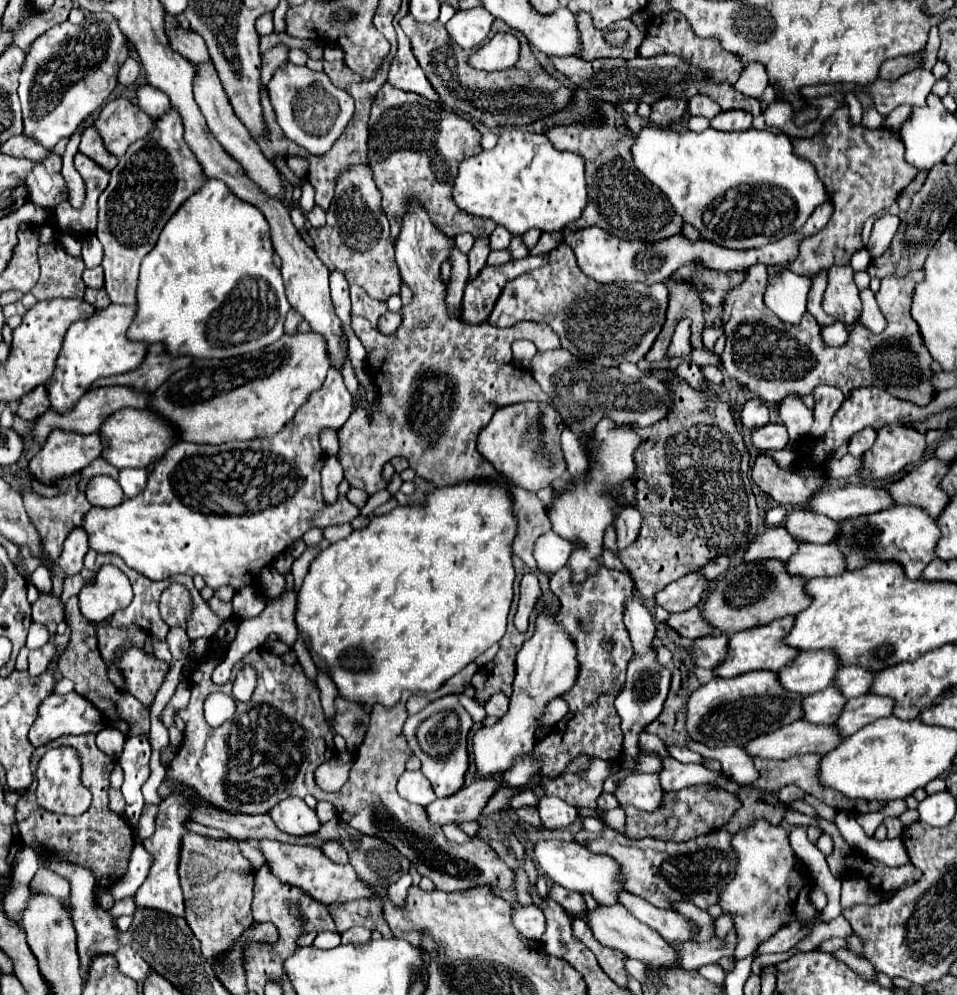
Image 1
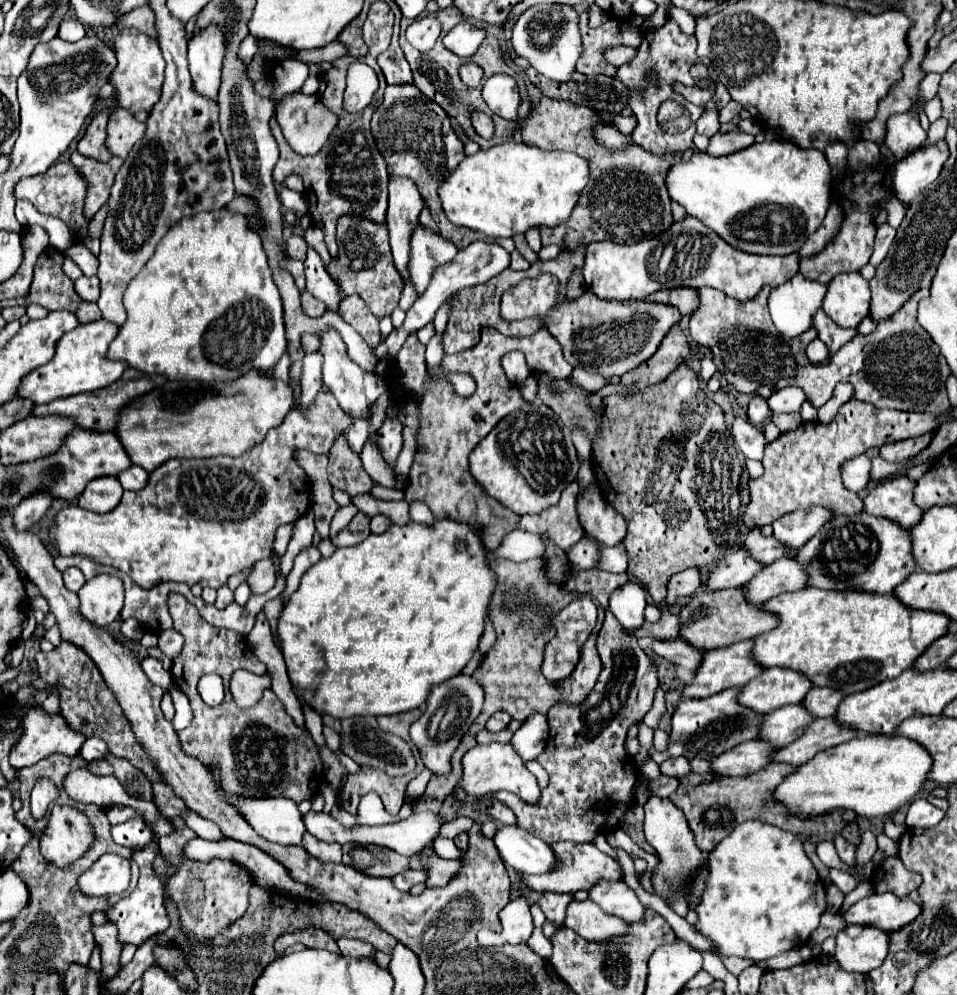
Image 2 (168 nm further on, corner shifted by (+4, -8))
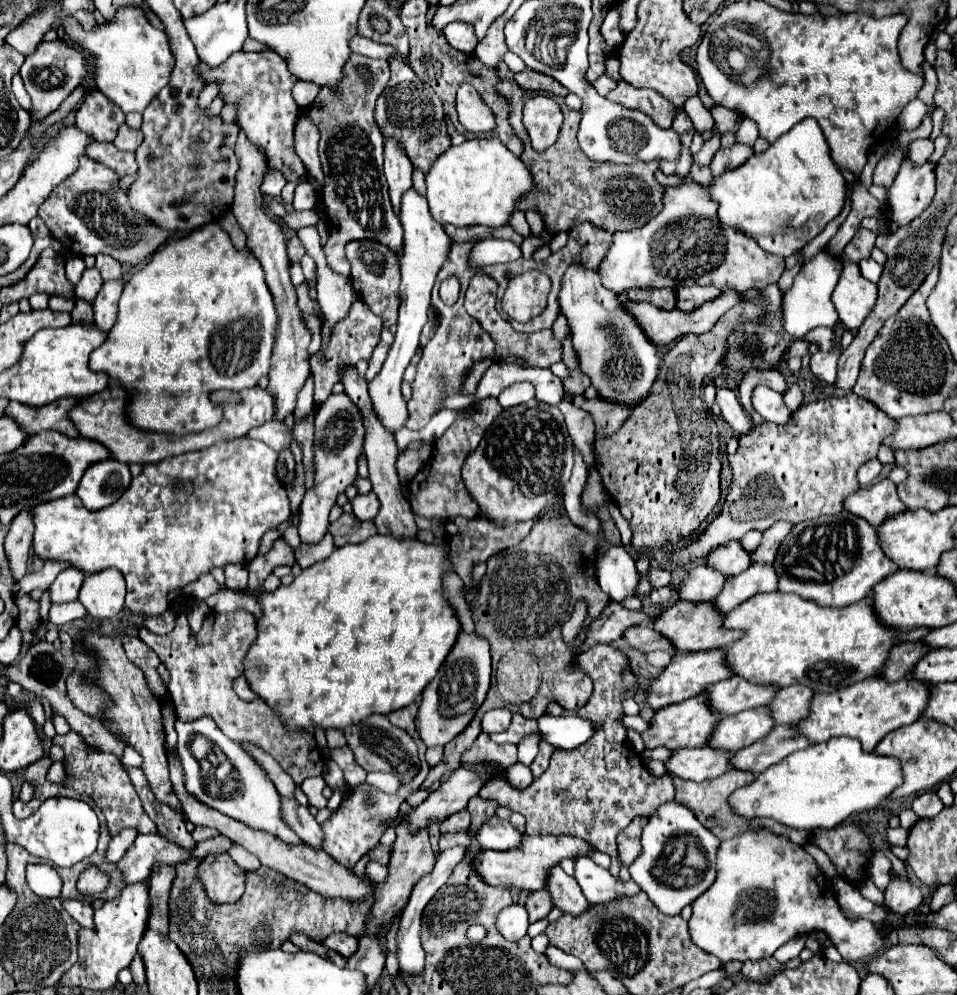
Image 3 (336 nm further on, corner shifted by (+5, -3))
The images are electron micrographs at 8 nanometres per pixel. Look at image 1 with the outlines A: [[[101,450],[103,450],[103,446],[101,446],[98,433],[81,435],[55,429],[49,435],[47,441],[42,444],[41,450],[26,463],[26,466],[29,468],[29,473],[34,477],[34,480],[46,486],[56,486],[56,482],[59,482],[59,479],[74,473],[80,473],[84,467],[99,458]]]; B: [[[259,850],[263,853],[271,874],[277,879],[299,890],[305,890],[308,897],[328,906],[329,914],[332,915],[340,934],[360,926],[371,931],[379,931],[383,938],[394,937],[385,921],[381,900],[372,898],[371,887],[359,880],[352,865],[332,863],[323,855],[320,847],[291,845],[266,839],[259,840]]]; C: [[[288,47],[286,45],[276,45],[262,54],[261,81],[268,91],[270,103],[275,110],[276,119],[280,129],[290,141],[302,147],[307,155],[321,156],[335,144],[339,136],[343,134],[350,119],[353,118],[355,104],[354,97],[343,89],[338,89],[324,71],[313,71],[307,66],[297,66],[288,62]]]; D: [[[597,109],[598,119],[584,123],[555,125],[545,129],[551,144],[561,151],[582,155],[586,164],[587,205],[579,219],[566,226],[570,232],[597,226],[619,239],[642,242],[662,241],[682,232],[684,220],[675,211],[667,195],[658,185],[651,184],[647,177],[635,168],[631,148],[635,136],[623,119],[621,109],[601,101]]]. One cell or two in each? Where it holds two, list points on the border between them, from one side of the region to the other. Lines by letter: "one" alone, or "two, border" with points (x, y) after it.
A: one
B: two, border (371, 898), (358, 898), (327, 905)
C: two, border (287, 62), (273, 74), (265, 86)
D: one

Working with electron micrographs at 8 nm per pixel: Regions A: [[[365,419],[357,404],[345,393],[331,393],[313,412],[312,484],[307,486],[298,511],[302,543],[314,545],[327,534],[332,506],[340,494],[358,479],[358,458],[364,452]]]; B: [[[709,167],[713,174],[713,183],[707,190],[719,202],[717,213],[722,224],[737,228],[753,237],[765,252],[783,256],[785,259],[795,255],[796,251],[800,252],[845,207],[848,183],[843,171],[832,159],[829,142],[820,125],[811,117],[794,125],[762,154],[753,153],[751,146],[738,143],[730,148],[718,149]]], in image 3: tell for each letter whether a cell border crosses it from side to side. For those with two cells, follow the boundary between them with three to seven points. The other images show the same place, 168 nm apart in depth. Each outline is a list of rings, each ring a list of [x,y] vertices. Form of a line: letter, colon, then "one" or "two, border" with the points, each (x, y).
A: one
B: two, border (753, 155), (741, 165), (729, 169), (722, 175), (713, 177)

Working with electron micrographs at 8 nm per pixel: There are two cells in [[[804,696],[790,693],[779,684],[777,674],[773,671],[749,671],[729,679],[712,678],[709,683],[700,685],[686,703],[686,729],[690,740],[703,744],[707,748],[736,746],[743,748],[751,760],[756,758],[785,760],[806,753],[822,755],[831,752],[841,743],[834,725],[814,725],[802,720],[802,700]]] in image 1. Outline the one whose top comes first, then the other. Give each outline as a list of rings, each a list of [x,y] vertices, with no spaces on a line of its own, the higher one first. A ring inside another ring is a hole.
[[[749,671],[729,679],[712,678],[709,683],[701,684],[693,691],[687,700],[687,734],[690,740],[707,748],[742,748],[751,739],[802,718],[803,698],[783,689],[773,671]]]
[[[800,718],[789,725],[771,731],[771,733],[765,733],[751,739],[742,748],[751,760],[756,758],[785,760],[806,753],[818,753],[823,756],[823,754],[831,752],[831,749],[835,749],[835,746],[841,743],[841,740],[842,737],[839,736],[834,725],[814,725]]]

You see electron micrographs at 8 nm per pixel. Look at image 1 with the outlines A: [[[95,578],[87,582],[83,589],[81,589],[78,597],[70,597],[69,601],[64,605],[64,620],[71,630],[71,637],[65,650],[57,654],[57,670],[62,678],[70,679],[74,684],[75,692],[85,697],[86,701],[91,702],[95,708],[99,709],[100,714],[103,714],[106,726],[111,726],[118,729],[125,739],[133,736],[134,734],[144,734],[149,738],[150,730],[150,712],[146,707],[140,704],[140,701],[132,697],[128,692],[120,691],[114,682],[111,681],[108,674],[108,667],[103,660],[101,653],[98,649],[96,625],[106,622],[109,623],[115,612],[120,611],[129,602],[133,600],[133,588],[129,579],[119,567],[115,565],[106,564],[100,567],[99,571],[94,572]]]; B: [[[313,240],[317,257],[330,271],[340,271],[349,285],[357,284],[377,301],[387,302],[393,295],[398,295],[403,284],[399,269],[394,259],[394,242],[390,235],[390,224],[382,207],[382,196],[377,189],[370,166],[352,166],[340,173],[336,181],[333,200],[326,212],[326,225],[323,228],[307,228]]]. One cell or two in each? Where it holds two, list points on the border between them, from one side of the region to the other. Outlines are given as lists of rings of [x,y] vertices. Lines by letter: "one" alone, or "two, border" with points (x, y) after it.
A: two, border (78, 597), (77, 604), (81, 614), (95, 625)
B: one

